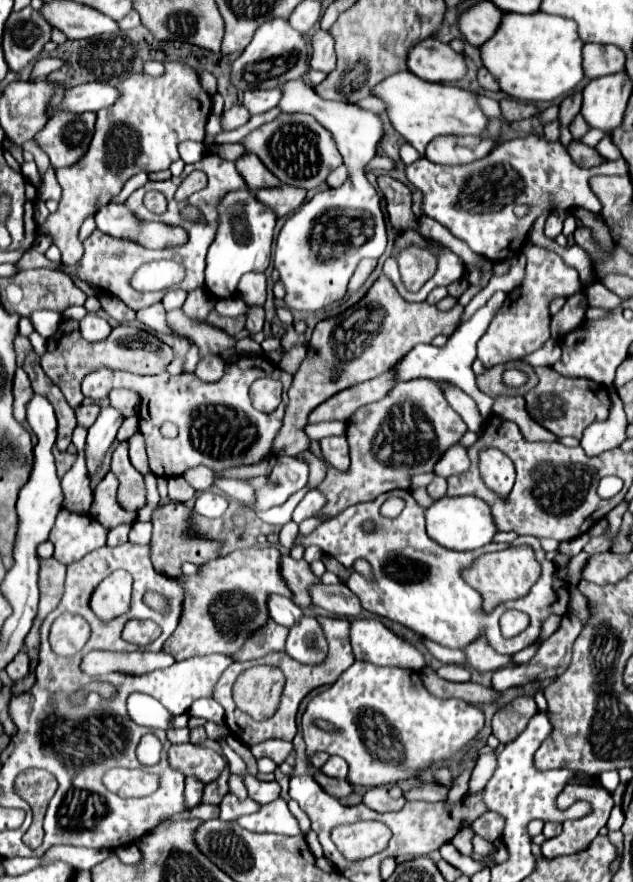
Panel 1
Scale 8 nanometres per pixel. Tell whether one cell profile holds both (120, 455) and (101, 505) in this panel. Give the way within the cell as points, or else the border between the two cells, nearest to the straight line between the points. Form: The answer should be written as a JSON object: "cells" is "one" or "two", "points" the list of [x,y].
{"cells":"two","points":[[111,472],[119,480],[117,495],[120,506],[128,510],[137,511]]}

